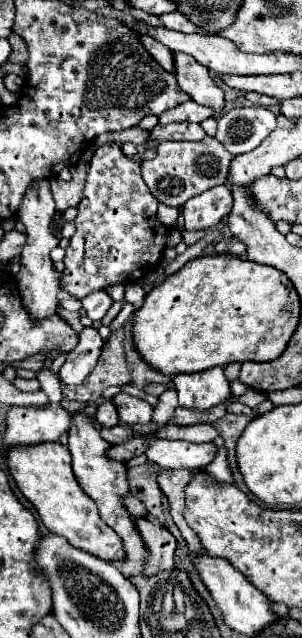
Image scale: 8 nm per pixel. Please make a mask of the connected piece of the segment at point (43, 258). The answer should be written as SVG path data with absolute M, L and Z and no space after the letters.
M48 180L32 182L28 186L26 196L24 196L22 204L20 204L20 210L16 214L16 218L26 226L26 232L28 232L28 240L26 240L22 256L20 256L20 272L16 276L16 284L18 284L24 308L36 320L54 314L54 310L58 306L58 292L60 292L58 272L54 270L52 260L48 256L48 252L54 246L58 246L58 238L50 234L50 220L52 220L54 212L56 212L56 208L54 208L52 192L50 192L50 182Z

